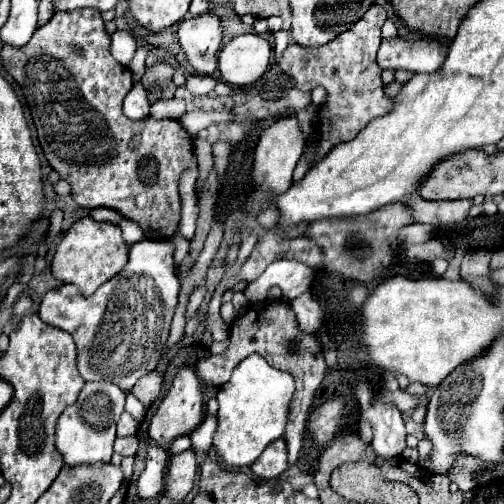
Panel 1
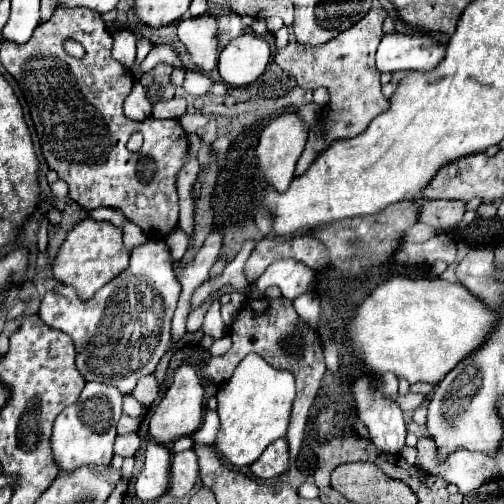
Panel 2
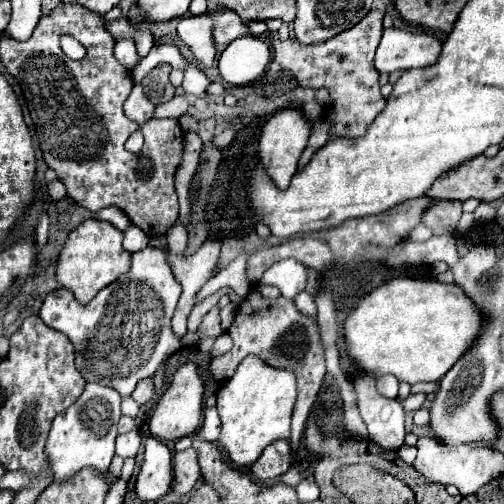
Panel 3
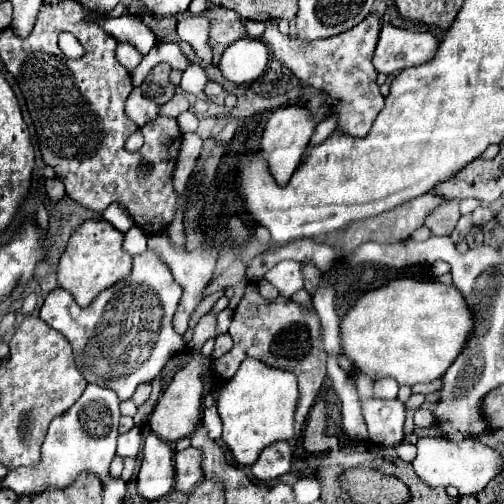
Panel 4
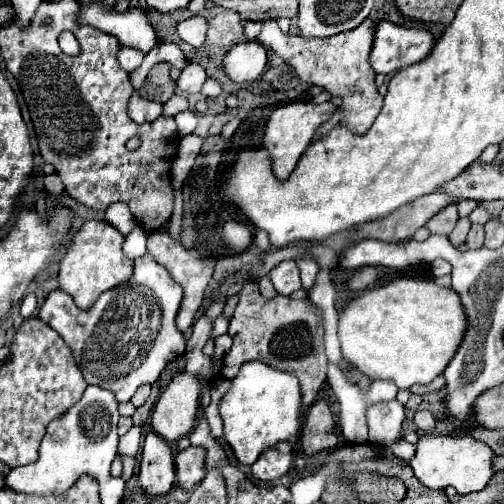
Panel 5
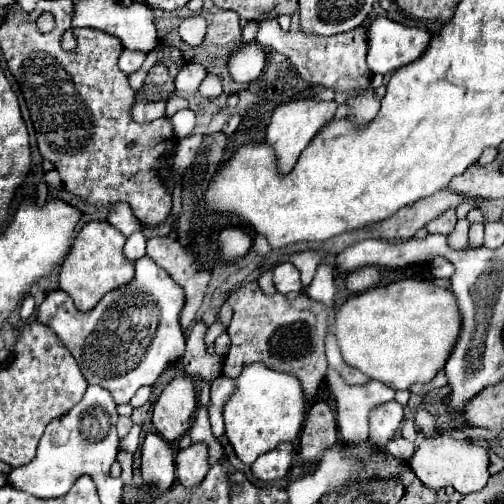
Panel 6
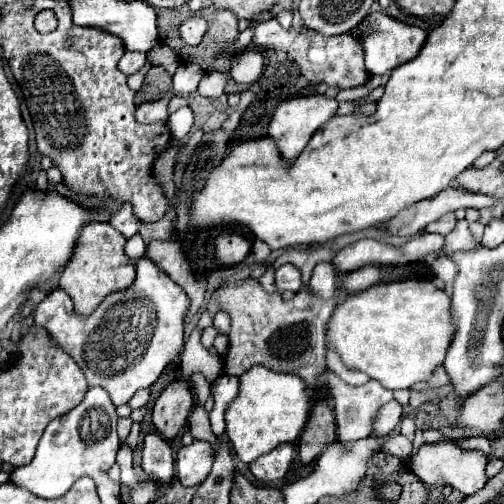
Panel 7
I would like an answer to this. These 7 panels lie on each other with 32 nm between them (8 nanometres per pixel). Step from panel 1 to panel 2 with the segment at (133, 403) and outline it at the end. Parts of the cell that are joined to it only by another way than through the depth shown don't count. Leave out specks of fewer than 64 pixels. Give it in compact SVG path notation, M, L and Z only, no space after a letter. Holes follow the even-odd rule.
M128 394L128 396L124 396L124 412L128 414L128 416L132 416L132 418L142 418L144 416L144 406L132 396L132 394Z

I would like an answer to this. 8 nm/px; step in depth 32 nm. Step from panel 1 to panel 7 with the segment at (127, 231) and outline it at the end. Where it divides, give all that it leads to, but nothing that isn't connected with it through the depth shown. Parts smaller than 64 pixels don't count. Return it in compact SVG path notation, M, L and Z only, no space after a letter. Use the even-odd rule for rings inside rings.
M134 234L134 236L126 242L126 256L128 256L130 260L134 260L134 258L142 258L144 252L146 252L146 244L144 244L142 236L140 236L140 234Z

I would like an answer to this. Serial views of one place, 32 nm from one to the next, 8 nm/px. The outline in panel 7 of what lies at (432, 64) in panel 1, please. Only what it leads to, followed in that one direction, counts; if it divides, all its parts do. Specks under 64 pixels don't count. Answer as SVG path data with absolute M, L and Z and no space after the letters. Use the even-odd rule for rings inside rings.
M370 12L360 26L354 30L362 38L364 54L366 54L366 68L370 74L386 74L398 68L400 64L406 64L406 60L414 60L418 50L424 46L426 40L426 30L418 26L408 26L402 24L382 12Z

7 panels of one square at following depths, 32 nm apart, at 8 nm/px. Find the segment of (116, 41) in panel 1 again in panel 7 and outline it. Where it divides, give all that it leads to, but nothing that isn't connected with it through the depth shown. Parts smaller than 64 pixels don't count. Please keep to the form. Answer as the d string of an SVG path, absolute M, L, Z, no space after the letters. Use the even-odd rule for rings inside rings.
M124 52L124 56L120 58L120 70L130 76L134 72L138 72L146 62L146 54L140 54L140 52Z

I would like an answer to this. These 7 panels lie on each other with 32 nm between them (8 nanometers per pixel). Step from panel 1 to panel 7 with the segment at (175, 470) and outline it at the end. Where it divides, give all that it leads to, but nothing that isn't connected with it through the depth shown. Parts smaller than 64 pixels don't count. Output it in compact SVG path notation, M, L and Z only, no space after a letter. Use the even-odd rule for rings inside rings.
M192 442L190 446L180 448L176 456L176 474L184 486L198 486L206 480L212 468L214 456L208 442Z

